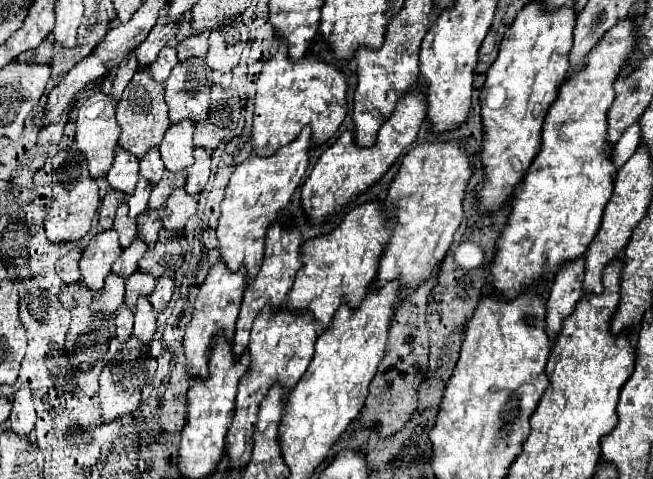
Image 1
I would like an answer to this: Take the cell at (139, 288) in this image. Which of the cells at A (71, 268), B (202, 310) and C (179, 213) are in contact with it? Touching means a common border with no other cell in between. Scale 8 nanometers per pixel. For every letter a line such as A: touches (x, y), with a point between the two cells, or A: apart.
A: apart
B: apart
C: apart

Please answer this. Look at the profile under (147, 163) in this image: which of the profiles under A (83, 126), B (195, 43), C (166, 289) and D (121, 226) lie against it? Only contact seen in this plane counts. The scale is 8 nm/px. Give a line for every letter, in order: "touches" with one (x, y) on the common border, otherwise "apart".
A: apart
B: apart
C: apart
D: apart

